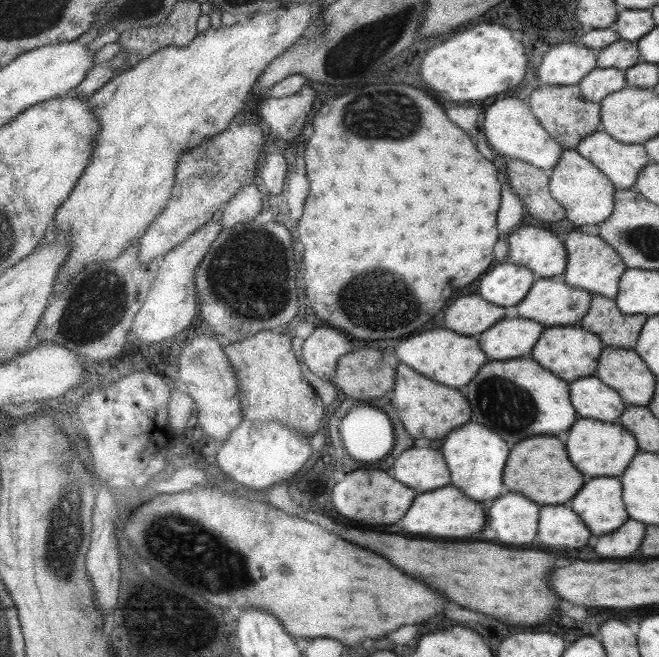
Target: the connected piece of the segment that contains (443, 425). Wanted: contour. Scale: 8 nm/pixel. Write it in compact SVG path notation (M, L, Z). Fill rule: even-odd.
M397 364L395 374L397 376L395 376L395 388L393 388L391 402L397 408L399 418L401 418L409 436L413 436L413 438L425 436L429 440L444 438L448 432L463 426L469 420L471 408L459 390L447 388L443 384L435 384L433 380L419 376L417 372L413 372L411 368L407 368L403 364Z

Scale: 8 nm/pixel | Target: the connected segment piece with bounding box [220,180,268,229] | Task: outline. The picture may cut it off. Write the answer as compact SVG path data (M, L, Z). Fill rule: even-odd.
M256 180L249 186L243 186L229 198L220 217L221 229L254 220L253 218L268 203L267 199L263 197L261 188L257 188L258 185Z

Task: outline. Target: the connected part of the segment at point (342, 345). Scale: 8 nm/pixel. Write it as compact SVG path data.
M315 328L302 342L305 366L321 380L333 380L335 366L341 356L351 351L347 336L333 328Z

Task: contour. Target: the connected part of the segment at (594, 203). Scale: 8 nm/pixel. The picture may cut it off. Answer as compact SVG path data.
M562 149L557 164L548 170L548 191L559 204L563 205L566 216L576 228L597 225L611 214L614 206L614 190L611 182L593 164L575 149Z

